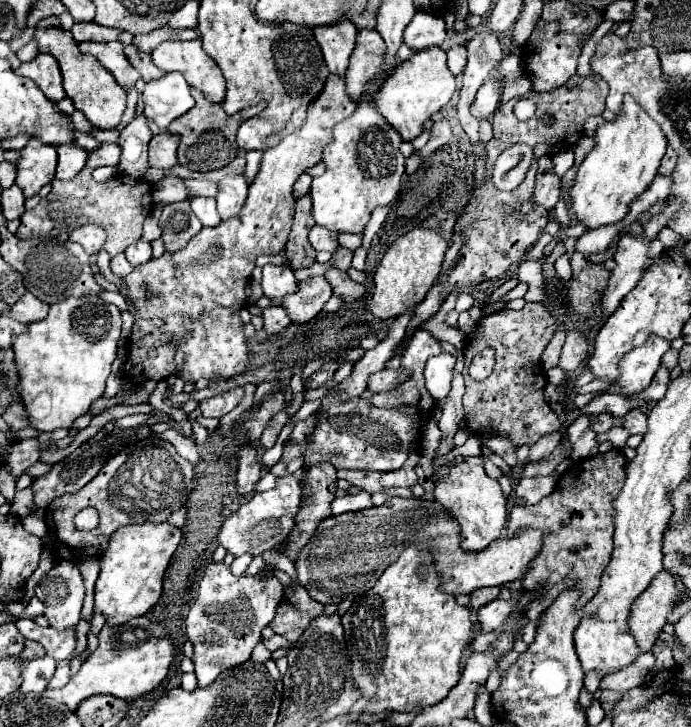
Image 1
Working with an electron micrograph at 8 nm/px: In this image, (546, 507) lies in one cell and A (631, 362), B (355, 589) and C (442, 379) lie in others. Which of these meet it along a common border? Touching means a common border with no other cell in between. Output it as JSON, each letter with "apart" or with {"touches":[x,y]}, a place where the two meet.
{"A":"apart","B":{"touches":[539,549]},"C":"apart"}

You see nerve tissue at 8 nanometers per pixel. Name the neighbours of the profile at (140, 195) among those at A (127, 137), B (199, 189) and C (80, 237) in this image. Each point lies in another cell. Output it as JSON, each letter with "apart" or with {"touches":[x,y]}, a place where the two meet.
{"A":{"touches":[120,153]},"B":"apart","C":{"touches":[93,224]}}

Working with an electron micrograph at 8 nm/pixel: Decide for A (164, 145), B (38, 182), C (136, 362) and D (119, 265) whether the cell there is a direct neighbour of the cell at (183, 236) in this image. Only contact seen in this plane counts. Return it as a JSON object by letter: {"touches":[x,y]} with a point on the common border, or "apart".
{"A":"apart","B":"apart","C":{"touches":[187,242]},"D":"apart"}

